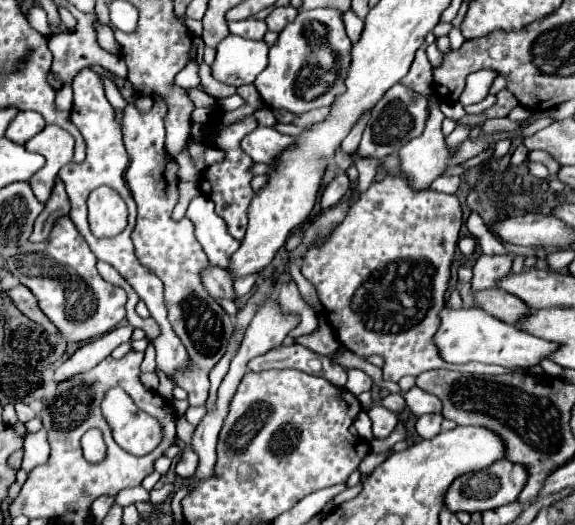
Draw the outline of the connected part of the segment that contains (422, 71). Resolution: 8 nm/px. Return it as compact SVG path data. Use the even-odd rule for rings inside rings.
M424 49L416 51L412 67L410 67L408 75L402 79L402 85L406 85L408 89L412 89L412 91L416 91L420 95L432 95L434 93L432 65L430 65Z

